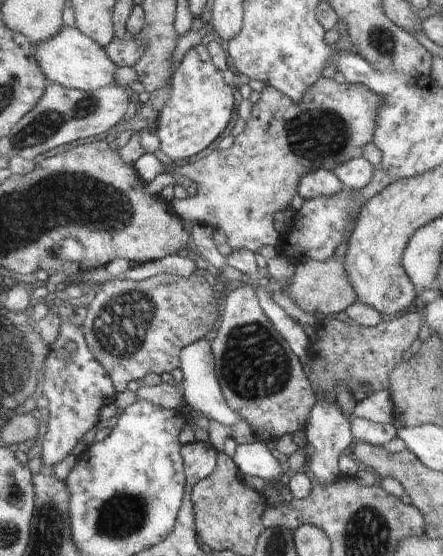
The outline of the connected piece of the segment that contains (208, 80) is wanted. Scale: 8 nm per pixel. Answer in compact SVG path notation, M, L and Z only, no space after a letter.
M199 44L192 47L186 55L183 56L181 63L176 68L171 78L170 95L166 105L160 111L157 119L156 136L160 141L160 149L171 160L188 159L200 153L213 143L226 129L230 119L232 119L232 112L234 111L234 104L236 103L235 86L230 87L223 79L223 73L218 70L214 63L212 63L207 47Z

